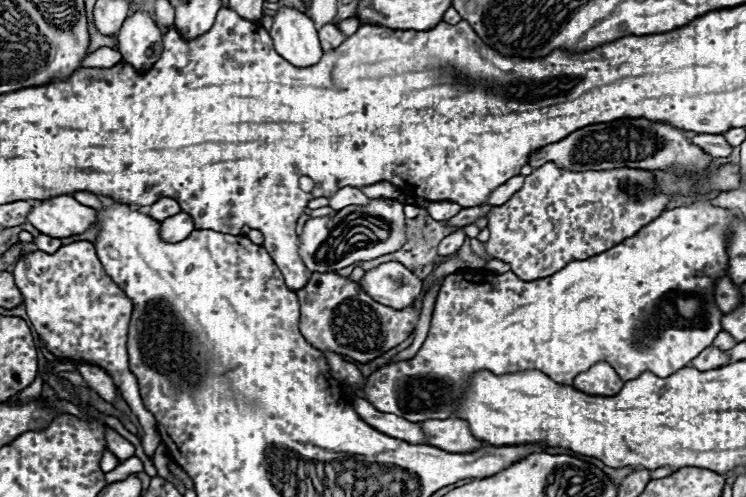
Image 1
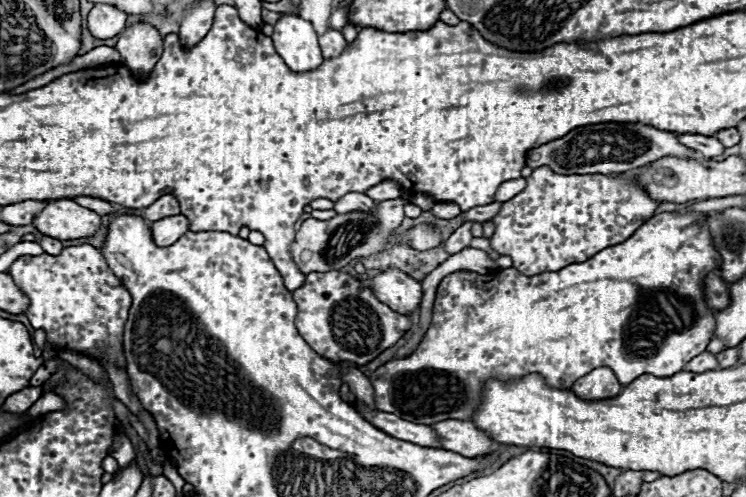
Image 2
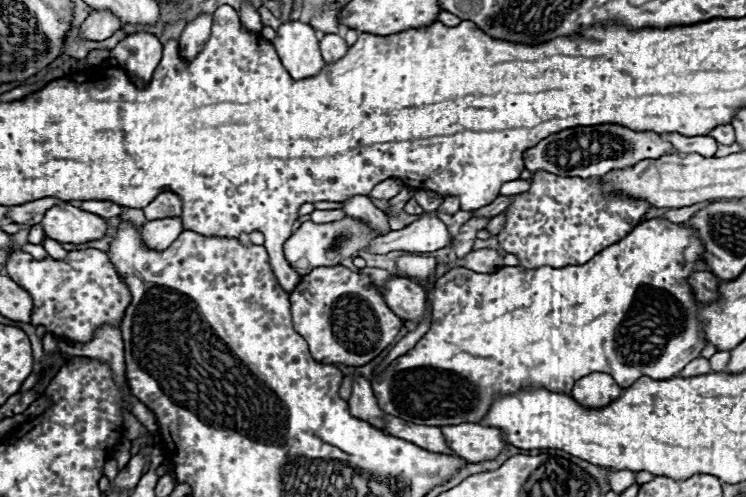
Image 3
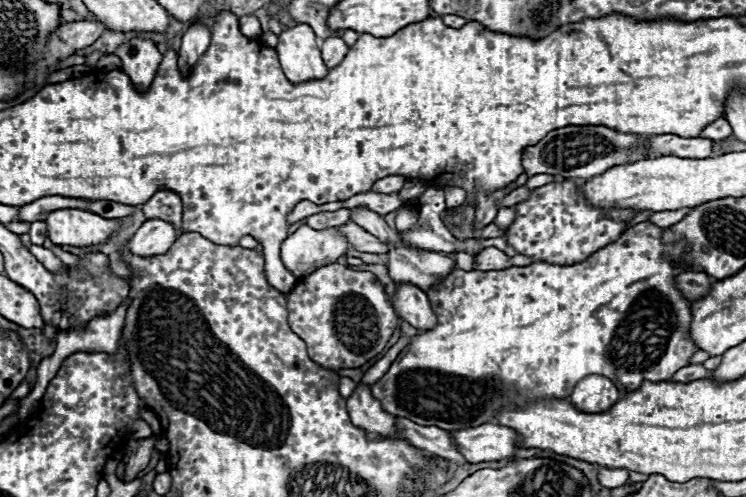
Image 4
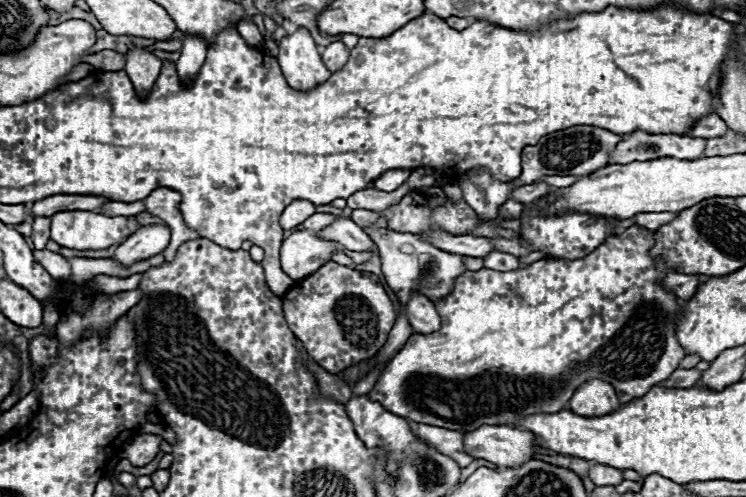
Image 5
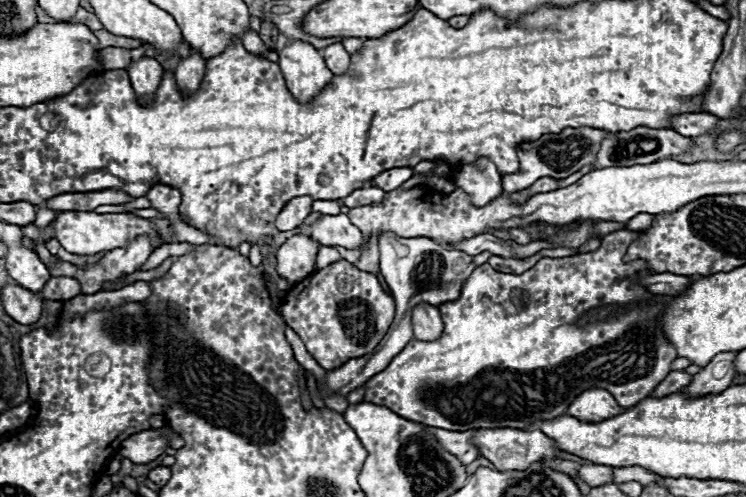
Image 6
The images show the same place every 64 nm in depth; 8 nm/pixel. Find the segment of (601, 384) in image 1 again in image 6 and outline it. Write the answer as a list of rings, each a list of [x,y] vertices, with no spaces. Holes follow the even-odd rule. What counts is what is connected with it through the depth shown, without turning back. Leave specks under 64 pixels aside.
[[[590,388],[588,392],[582,392],[576,396],[576,400],[568,408],[568,416],[576,416],[584,422],[600,422],[608,416],[618,416],[624,412],[614,396],[610,392],[604,392],[602,388]]]

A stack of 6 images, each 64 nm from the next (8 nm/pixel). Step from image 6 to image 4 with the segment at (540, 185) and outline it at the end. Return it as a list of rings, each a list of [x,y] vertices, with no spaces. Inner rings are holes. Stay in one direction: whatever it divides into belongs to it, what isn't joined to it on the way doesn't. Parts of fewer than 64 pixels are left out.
[[[526,186],[516,188],[516,190],[512,190],[504,200],[500,200],[500,208],[502,208],[502,206],[514,206],[514,204],[520,204],[520,202],[528,200],[530,196],[532,196],[532,190],[530,190],[530,188],[526,188]]]

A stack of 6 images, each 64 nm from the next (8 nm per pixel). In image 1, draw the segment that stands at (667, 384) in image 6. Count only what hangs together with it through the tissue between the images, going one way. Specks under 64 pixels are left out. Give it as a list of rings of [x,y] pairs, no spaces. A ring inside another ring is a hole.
[[[708,346],[704,352],[700,352],[700,356],[696,356],[696,360],[692,360],[688,366],[690,368],[696,368],[700,372],[706,372],[706,370],[712,370],[712,368],[722,368],[724,364],[728,364],[728,356],[726,352],[714,348],[714,346]]]

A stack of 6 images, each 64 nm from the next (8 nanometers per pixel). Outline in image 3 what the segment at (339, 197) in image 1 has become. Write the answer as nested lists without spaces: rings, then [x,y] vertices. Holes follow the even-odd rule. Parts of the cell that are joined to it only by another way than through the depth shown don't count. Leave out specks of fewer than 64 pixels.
[[[352,196],[352,198],[348,198],[346,204],[344,204],[344,210],[346,210],[346,216],[362,220],[368,228],[372,228],[378,234],[388,234],[390,232],[388,222],[384,220],[384,212],[378,210],[370,202],[368,196]]]

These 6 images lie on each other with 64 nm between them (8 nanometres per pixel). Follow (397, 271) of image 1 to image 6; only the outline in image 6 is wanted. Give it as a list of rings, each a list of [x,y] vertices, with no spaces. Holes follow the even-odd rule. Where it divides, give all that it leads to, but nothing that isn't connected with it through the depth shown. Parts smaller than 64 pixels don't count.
[[[420,304],[414,308],[412,324],[414,324],[414,338],[416,340],[434,342],[444,332],[444,322],[440,318],[438,308],[428,306],[428,304]]]

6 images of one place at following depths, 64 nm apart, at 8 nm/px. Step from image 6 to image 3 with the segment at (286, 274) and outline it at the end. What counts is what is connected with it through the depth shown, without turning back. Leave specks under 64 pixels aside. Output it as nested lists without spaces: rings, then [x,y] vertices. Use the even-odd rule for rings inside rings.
[[[344,218],[338,222],[330,222],[330,224],[314,224],[314,222],[304,222],[286,242],[284,242],[284,256],[286,262],[300,274],[306,276],[308,272],[312,272],[312,268],[320,268],[320,266],[336,266],[340,264],[344,258],[352,258],[358,250],[364,250],[370,242],[370,238],[378,236],[376,232],[372,232],[364,222],[360,220],[352,220],[352,218]]]

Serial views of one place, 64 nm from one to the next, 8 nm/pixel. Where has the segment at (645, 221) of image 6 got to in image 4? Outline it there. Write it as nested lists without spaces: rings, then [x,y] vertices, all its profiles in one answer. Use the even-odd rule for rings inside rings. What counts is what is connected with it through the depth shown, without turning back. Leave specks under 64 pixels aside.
[[[682,208],[680,212],[654,212],[648,218],[648,222],[652,222],[654,226],[660,226],[660,228],[668,228],[668,226],[680,222],[686,216],[686,212],[688,212],[688,208]]]

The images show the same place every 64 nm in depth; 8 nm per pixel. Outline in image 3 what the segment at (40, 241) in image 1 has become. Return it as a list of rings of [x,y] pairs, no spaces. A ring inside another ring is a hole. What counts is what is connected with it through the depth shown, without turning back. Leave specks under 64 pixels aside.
[[[46,238],[42,244],[44,244],[46,252],[50,254],[50,258],[54,258],[54,260],[64,260],[64,258],[66,258],[66,254],[68,254],[68,252],[66,252],[66,250],[56,242],[56,240]]]

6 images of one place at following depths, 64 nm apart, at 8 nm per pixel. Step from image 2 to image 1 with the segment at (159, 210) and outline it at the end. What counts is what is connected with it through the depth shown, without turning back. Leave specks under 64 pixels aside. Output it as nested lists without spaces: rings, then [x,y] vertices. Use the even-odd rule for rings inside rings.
[[[164,196],[164,198],[160,198],[158,202],[154,202],[154,204],[150,206],[148,216],[154,218],[154,220],[164,220],[164,218],[174,216],[174,214],[178,214],[178,212],[180,212],[178,202],[176,202],[174,198],[170,198],[170,196]]]

